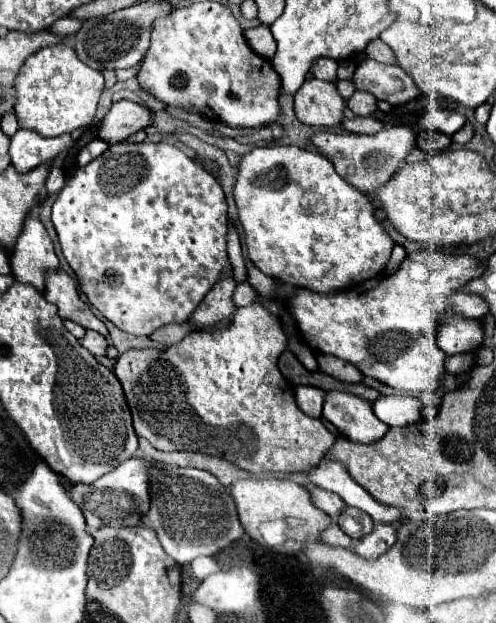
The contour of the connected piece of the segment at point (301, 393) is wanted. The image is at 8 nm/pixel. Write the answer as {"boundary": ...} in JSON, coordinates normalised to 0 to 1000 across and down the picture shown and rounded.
{"boundary":[[[605,618],[595,624],[595,637],[599,637],[599,650],[627,669],[643,669],[647,653],[651,653],[651,640],[655,640],[655,628],[631,620]]]}

